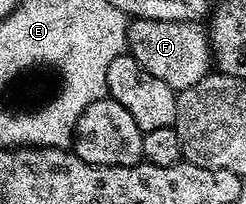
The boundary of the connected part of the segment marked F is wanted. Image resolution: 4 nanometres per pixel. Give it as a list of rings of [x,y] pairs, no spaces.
[[[139,18],[129,22],[128,52],[155,79],[163,79],[167,87],[178,91],[195,87],[199,79],[211,72],[211,50],[206,26],[195,22],[163,22],[159,19]]]

